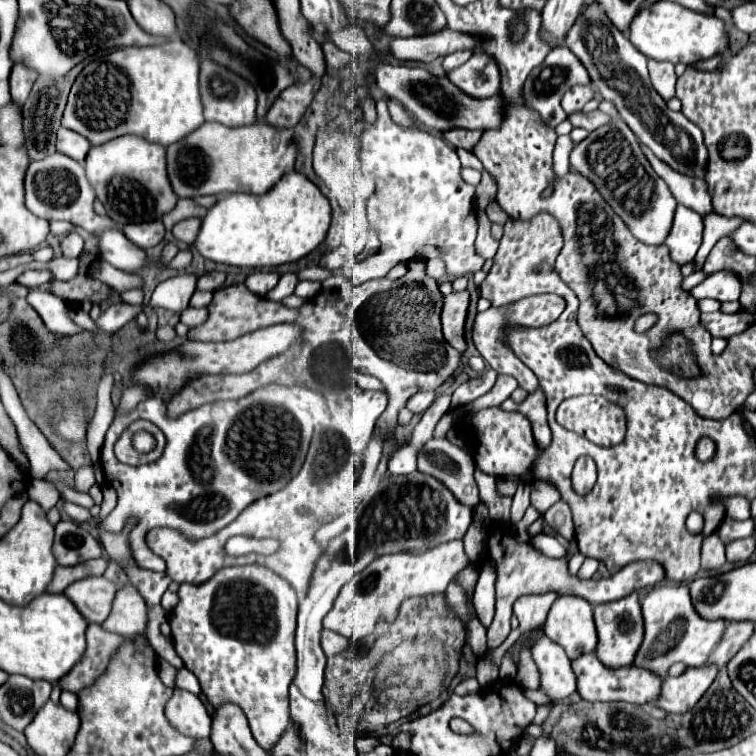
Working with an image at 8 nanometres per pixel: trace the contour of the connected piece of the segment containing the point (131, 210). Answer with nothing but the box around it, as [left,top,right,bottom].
[85,136,177,228]

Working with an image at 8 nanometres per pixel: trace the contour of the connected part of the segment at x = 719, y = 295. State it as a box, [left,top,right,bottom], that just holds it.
[689,271,741,302]

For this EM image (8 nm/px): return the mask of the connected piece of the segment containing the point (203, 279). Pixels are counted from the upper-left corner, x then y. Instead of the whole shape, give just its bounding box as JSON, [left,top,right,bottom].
[196,272,226,291]

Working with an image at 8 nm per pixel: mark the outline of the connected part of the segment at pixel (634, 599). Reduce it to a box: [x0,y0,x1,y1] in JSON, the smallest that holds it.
[595,592,645,666]

